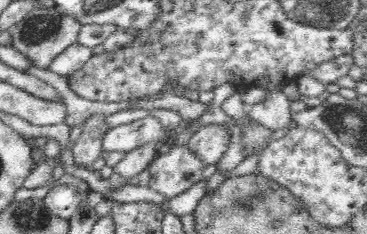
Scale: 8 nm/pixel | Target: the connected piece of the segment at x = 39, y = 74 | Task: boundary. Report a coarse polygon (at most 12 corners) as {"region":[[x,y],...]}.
{"region":[[33,66],[20,71],[47,82],[66,107],[69,127],[92,115],[130,110],[130,101],[98,102],[76,95],[68,79]]}

